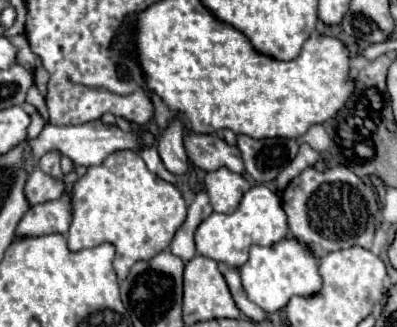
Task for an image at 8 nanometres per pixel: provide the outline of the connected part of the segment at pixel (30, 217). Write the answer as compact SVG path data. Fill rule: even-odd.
M64 194L60 200L44 202L32 206L24 218L18 222L16 236L18 238L32 238L32 236L46 236L46 234L66 234L70 228L72 210L70 210L70 196Z

